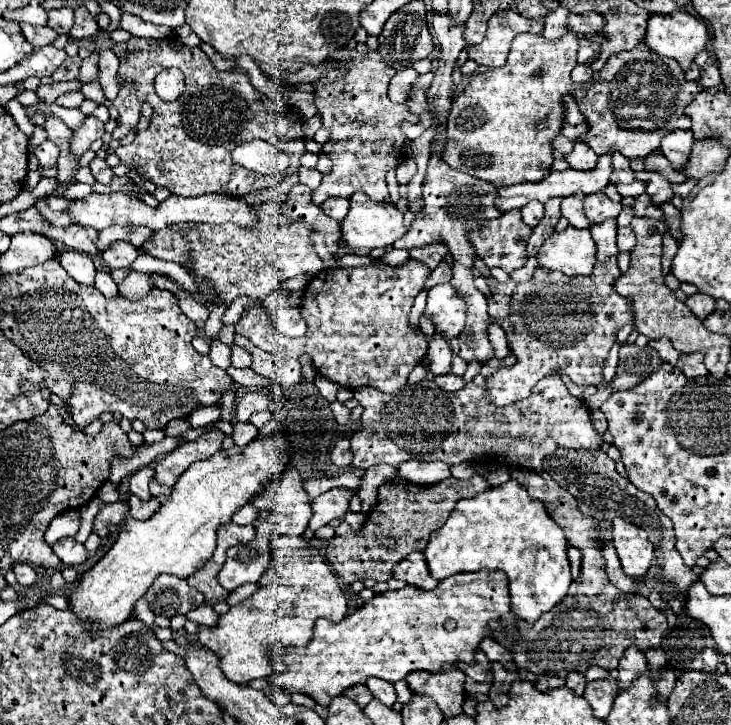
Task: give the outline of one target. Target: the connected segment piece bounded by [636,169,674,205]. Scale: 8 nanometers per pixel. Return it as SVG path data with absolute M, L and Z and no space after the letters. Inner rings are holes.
M644 169L644 171L636 171L636 177L640 177L640 181L646 183L646 193L652 197L656 205L662 205L674 197L672 183L662 173Z

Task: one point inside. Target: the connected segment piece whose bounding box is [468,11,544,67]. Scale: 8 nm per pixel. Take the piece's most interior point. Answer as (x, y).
(503, 27)

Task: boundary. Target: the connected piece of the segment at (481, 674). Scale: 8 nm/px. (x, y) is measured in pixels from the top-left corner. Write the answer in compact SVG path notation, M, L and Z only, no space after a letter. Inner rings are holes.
M484 651L476 655L476 665L458 665L466 675L470 675L474 681L492 681L492 661L486 657Z

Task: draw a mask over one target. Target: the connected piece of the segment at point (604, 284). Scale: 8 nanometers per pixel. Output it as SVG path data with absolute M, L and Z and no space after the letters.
M606 219L602 223L594 223L590 227L590 233L596 241L598 253L596 253L596 267L592 275L586 277L568 277L562 273L544 273L542 269L536 269L534 277L526 283L518 283L512 293L512 315L506 321L498 321L506 335L508 335L508 347L518 357L512 367L500 367L496 373L492 373L486 379L486 399L496 407L506 407L510 403L528 399L534 385L546 377L554 369L562 369L576 385L600 385L604 381L602 369L606 363L606 357L616 341L616 331L624 323L632 323L632 301L628 297L622 297L616 293L614 283L622 275L618 269L618 247L616 247L616 221Z

